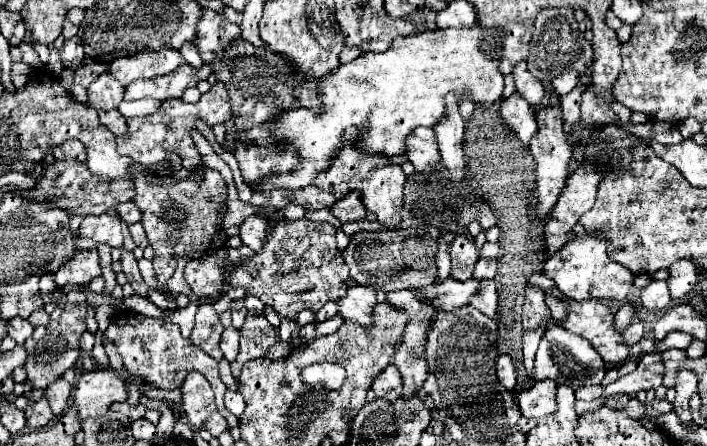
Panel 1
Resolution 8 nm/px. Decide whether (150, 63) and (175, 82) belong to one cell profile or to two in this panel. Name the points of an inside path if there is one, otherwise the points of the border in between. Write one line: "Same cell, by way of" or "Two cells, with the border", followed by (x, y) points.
Two cells, with the border (124, 89), (127, 89), (127, 86), (134, 83), (135, 80), (154, 80), (171, 74), (171, 72), (180, 68), (184, 63)

